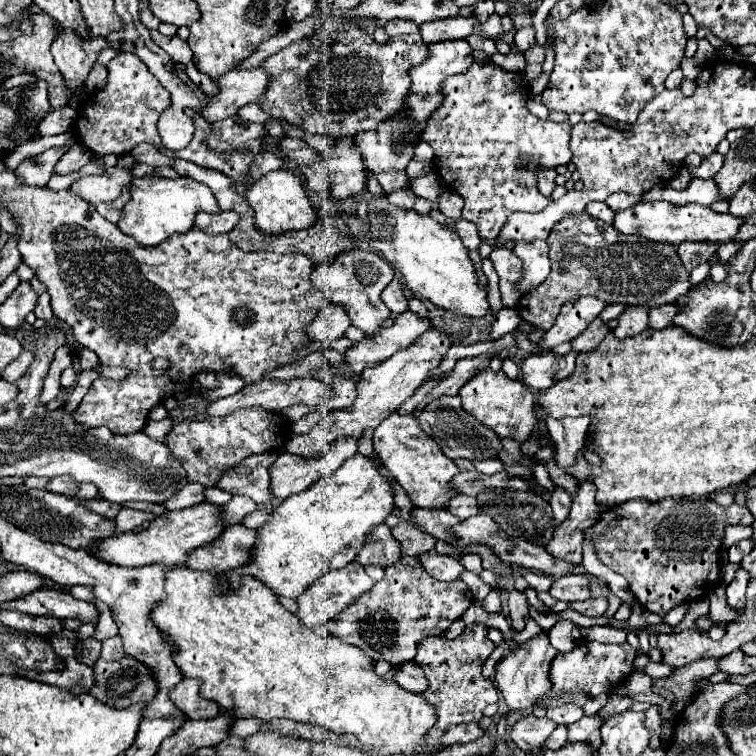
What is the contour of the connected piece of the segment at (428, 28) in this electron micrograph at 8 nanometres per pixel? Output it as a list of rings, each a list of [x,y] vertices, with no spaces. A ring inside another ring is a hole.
[[[447,18],[447,20],[433,20],[433,22],[425,22],[419,26],[421,32],[421,40],[423,44],[431,44],[431,42],[445,42],[445,40],[459,40],[459,38],[467,38],[477,26],[475,18]]]

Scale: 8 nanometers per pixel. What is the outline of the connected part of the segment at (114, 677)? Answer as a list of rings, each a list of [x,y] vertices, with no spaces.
[[[127,656],[117,662],[97,660],[93,664],[93,680],[91,696],[111,708],[123,710],[137,702],[149,702],[155,696],[151,672]]]

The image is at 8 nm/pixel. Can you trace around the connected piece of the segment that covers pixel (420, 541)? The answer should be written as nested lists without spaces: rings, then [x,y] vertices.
[[[395,505],[393,514],[397,516],[399,522],[391,531],[399,544],[401,544],[401,556],[419,556],[425,550],[435,548],[435,538],[433,536],[415,528],[414,525],[405,522],[399,513],[399,508]]]

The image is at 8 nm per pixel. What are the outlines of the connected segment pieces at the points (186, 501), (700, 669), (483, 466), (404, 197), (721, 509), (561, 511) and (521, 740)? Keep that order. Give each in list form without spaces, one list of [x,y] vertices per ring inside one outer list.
[[[185,484],[177,494],[173,494],[169,500],[161,502],[165,510],[183,510],[195,504],[201,504],[205,500],[205,486],[201,484]]]
[[[697,660],[695,664],[687,664],[683,668],[673,670],[669,678],[653,680],[653,688],[669,690],[675,696],[675,700],[687,700],[693,696],[693,686],[715,672],[719,672],[715,670],[715,660]]]
[[[497,459],[474,460],[473,466],[483,474],[495,474],[503,470],[503,463]]]
[[[407,178],[407,186],[397,190],[397,192],[391,192],[387,196],[391,200],[391,204],[399,204],[399,206],[405,206],[405,208],[411,208],[413,202],[415,202],[415,192],[411,190],[411,178]]]
[[[705,496],[691,498],[667,498],[657,504],[647,504],[645,500],[629,500],[621,506],[613,506],[601,514],[595,526],[585,532],[585,538],[593,540],[597,556],[613,572],[625,576],[629,590],[635,600],[649,612],[665,616],[677,604],[685,604],[713,592],[719,580],[719,562],[717,552],[723,542],[725,528],[731,524],[751,526],[753,516],[745,506],[717,506]]]
[[[557,488],[555,492],[551,492],[551,508],[555,514],[555,526],[559,526],[561,520],[565,520],[569,516],[571,496],[563,488]]]
[[[525,714],[513,724],[511,740],[525,752],[537,752],[555,728],[557,724],[549,718],[535,718],[533,714]]]

